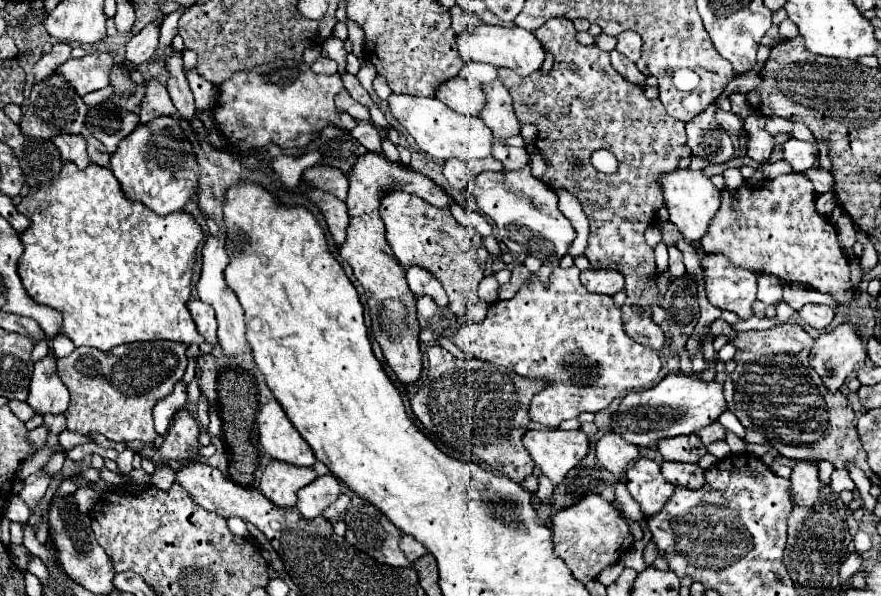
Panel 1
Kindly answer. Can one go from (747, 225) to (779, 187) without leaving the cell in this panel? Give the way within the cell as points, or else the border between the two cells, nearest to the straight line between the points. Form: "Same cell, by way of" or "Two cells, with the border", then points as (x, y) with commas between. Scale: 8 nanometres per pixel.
Same cell, by way of (752, 220), (758, 215)

